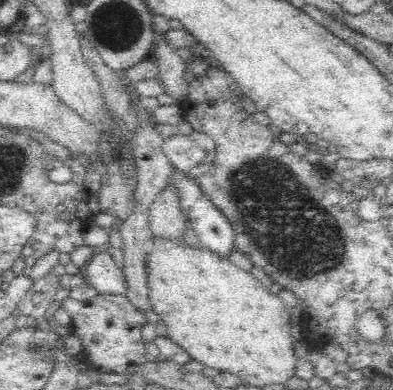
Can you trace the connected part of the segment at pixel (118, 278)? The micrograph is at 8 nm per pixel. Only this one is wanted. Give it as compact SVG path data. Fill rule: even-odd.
M99 248L88 264L81 269L83 281L86 285L94 287L96 293L125 293L126 279L123 270L119 270L111 254Z

